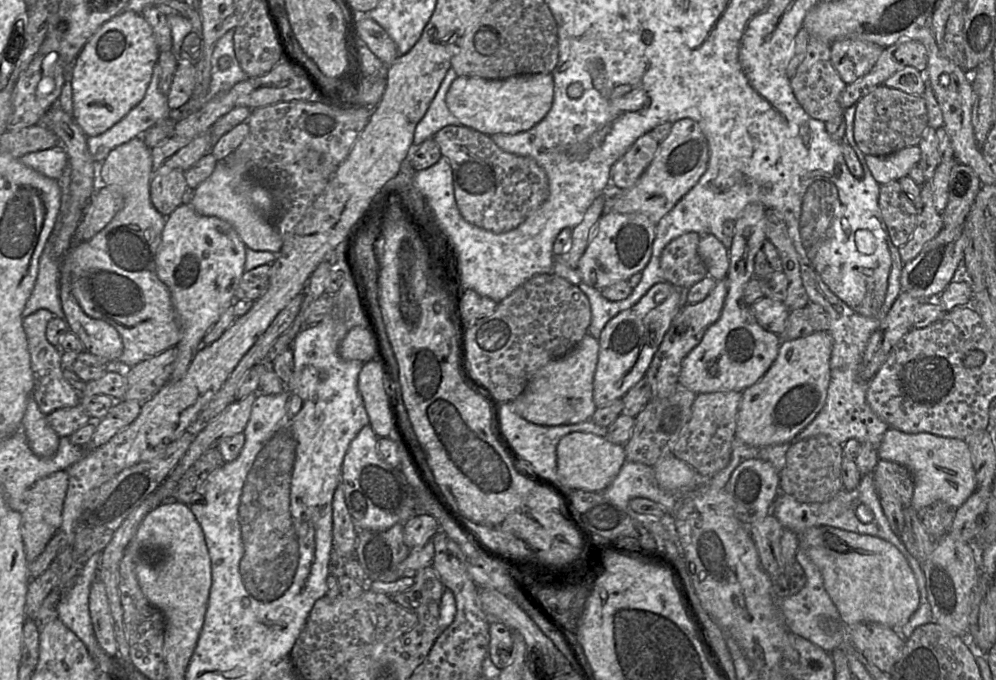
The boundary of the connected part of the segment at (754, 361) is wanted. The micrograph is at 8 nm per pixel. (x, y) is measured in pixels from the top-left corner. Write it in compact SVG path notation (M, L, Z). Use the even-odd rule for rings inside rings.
M761 203L748 204L735 221L735 233L729 249L729 270L725 281L727 295L719 319L705 332L701 342L684 358L679 383L701 393L739 391L757 383L778 356L780 336L765 330L745 302L744 288L753 277L754 260L766 237L766 208Z

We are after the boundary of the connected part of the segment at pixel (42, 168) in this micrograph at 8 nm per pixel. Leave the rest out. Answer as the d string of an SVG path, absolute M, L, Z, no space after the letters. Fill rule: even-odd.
M58 145L54 148L28 153L20 161L37 172L58 180L69 165L65 149Z

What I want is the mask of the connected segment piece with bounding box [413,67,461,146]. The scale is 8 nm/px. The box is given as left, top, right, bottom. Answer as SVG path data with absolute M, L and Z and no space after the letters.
M450 67L425 115L416 126L413 137L415 146L421 145L429 138L434 138L434 135L446 126L461 125L459 120L450 112L446 104L446 94L450 85L457 77L458 75L455 70Z

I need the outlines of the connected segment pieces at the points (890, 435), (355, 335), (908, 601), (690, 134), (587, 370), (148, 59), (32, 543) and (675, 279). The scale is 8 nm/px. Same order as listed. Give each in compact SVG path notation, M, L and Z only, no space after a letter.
M889 427L878 447L878 456L911 471L915 484L911 505L918 513L935 503L945 503L957 510L978 488L971 450L964 439L929 432L905 433Z
M361 326L352 328L338 347L339 356L347 361L368 362L375 357L374 340L370 332Z
M830 526L812 527L797 535L798 547L820 570L826 591L847 626L869 622L898 629L918 609L917 580L906 558L892 543Z
M691 118L678 120L672 124L669 135L659 143L652 162L634 186L628 189L609 186L603 214L641 213L657 224L697 184L708 162L708 141L698 123Z
M587 333L566 355L550 361L531 376L523 392L511 402L513 411L540 426L570 425L591 419L597 409L593 400L593 382L598 353L598 339Z
M123 10L90 38L77 56L72 67L73 119L87 137L98 136L122 120L144 98L160 50L153 31L139 14Z
M57 471L36 481L28 492L28 502L25 510L21 513L20 525L24 551L28 563L33 562L45 550L54 534L60 529L67 488L67 472Z
M688 232L666 245L660 257L664 281L677 288L689 289L708 275L698 252L700 238L696 232Z

